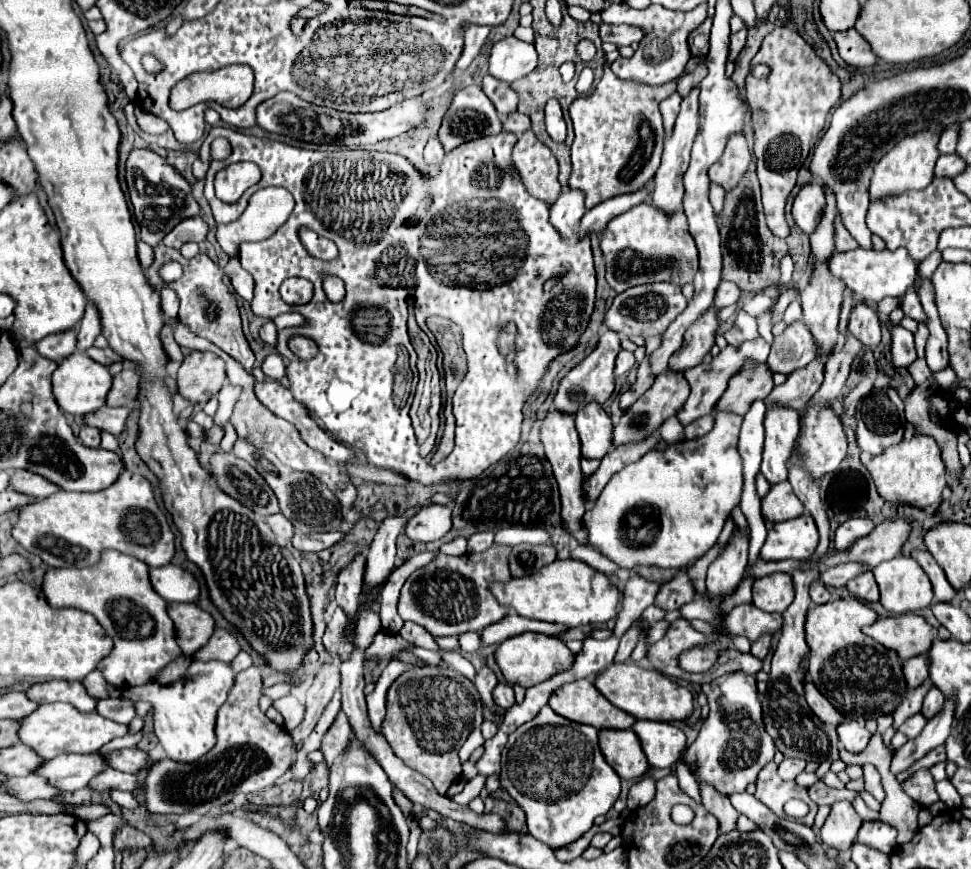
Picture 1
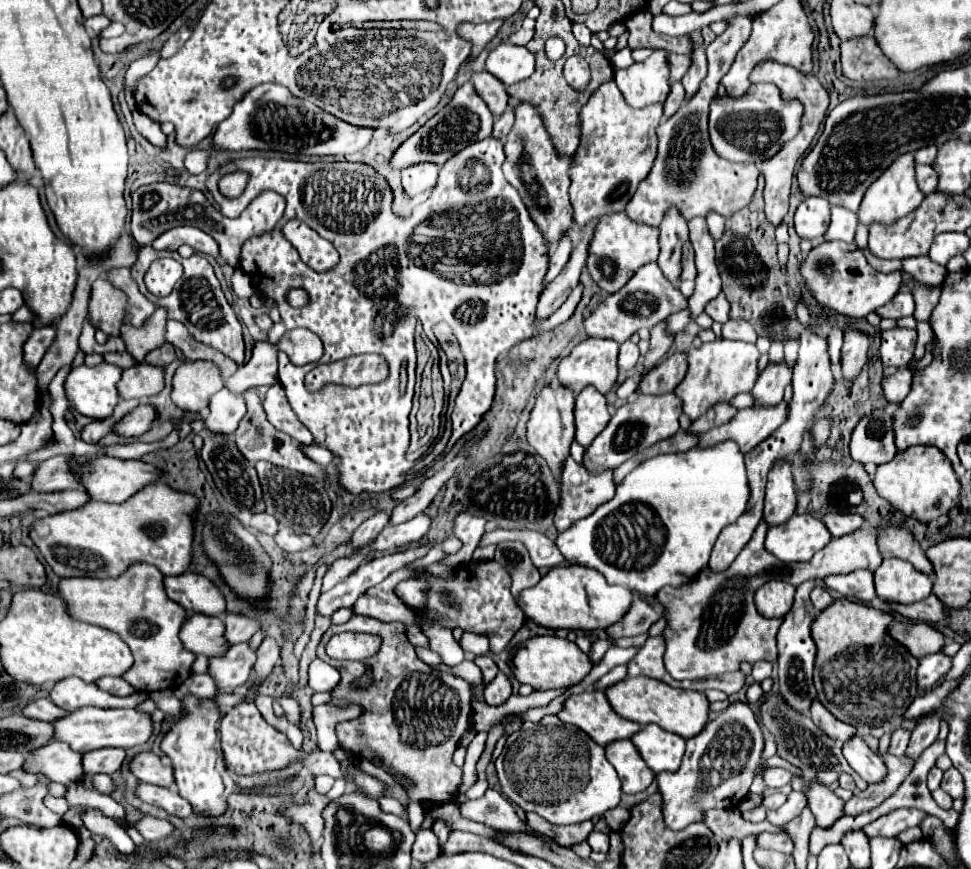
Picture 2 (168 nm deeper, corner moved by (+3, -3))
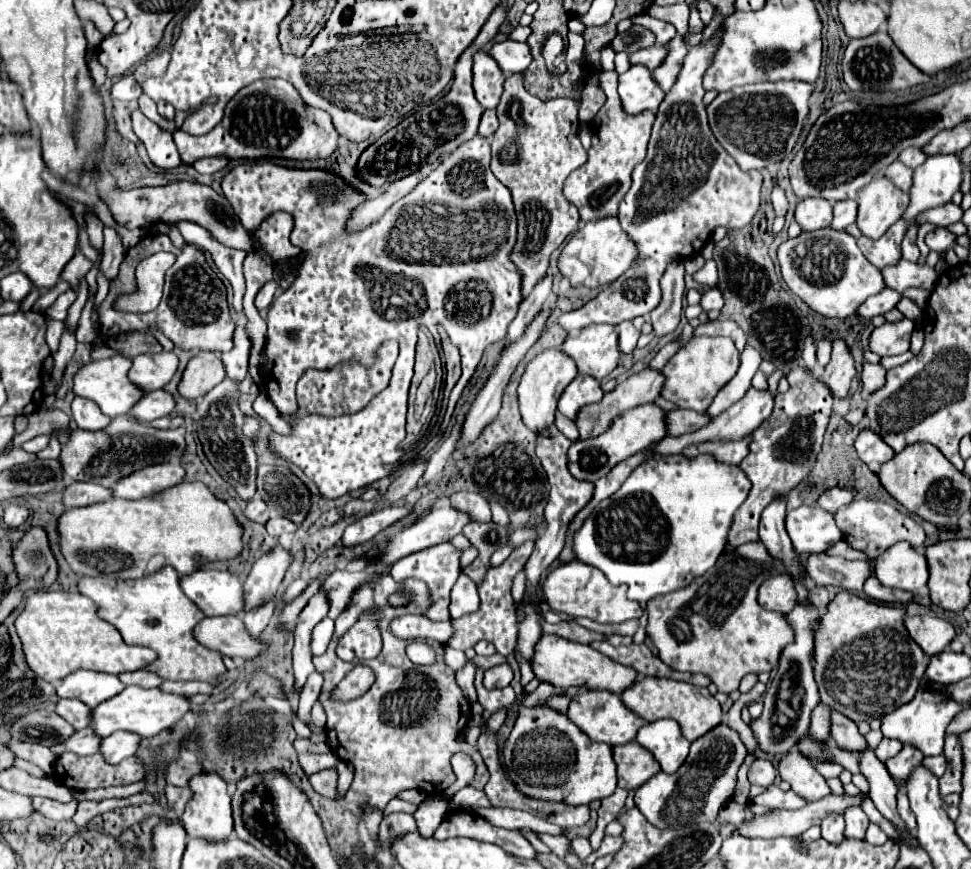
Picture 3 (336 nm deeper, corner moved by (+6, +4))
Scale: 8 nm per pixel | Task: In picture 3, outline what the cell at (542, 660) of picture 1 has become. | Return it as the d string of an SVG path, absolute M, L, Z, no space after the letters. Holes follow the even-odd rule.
M555 634L541 636L541 646L537 646L537 658L533 658L533 672L539 680L549 680L555 688L561 690L569 686L577 686L577 688L587 686L589 690L609 690L613 694L621 694L623 690L633 686L633 682L639 676L637 670L633 670L631 666L623 666L603 656L601 652L593 650L591 646L569 642Z

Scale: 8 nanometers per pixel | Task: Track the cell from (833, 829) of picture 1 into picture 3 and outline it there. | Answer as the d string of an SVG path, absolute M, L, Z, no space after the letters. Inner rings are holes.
M797 750L785 754L779 760L777 768L779 768L781 780L787 780L791 784L791 788L799 796L803 796L807 802L821 800L823 796L831 794L825 778L813 768L813 762Z

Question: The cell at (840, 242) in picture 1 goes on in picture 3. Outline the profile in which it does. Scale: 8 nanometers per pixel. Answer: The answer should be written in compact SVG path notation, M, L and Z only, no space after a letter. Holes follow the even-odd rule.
M841 200L841 202L835 204L833 214L835 214L835 218L833 218L831 228L843 230L845 226L855 222L855 218L857 218L857 202L855 200Z

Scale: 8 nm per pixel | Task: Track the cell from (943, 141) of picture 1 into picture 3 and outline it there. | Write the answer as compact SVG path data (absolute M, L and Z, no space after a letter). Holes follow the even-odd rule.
M909 148L909 150L903 150L901 154L899 154L899 162L901 164L905 164L907 168L911 168L911 170L915 170L917 166L921 166L923 162L925 162L925 154L921 154L921 150L919 148Z

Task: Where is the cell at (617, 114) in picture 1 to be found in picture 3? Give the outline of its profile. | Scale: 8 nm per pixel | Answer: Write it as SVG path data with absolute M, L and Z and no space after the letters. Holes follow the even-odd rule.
M601 72L599 82L601 82L601 90L607 96L607 102L601 106L601 110L591 120L593 146L589 150L589 160L585 166L569 174L569 178L565 180L565 188L563 188L565 198L577 206L581 222L617 216L617 208L631 186L631 172L645 158L651 126L655 120L655 112L649 112L649 110L641 112L639 116L631 116L623 112L623 106L617 94L615 72Z

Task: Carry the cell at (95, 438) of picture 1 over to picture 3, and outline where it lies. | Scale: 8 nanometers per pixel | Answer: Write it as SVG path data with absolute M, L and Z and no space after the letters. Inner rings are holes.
M79 396L73 400L73 418L83 430L101 430L111 422L111 418L105 418L105 414L101 414L99 406L93 400Z

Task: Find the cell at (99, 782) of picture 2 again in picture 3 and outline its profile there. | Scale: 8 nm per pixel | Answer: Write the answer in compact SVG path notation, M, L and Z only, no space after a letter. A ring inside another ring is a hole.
M65 752L55 760L53 774L57 784L79 792L89 788L133 784L143 780L147 770L135 756L125 758L119 764L109 764L101 754L77 756L73 752Z

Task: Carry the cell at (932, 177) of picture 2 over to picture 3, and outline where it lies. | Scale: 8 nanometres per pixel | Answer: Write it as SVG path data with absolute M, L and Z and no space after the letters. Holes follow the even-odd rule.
M893 162L893 166L885 170L885 178L889 178L901 192L909 192L913 170L905 170L905 166L901 166L899 162Z

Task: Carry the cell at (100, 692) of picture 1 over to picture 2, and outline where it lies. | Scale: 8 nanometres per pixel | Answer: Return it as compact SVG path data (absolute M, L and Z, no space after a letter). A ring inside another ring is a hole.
M102 677L102 679L96 681L96 685L102 691L108 691L108 693L118 695L118 697L128 697L128 695L134 693L134 689L122 677Z

